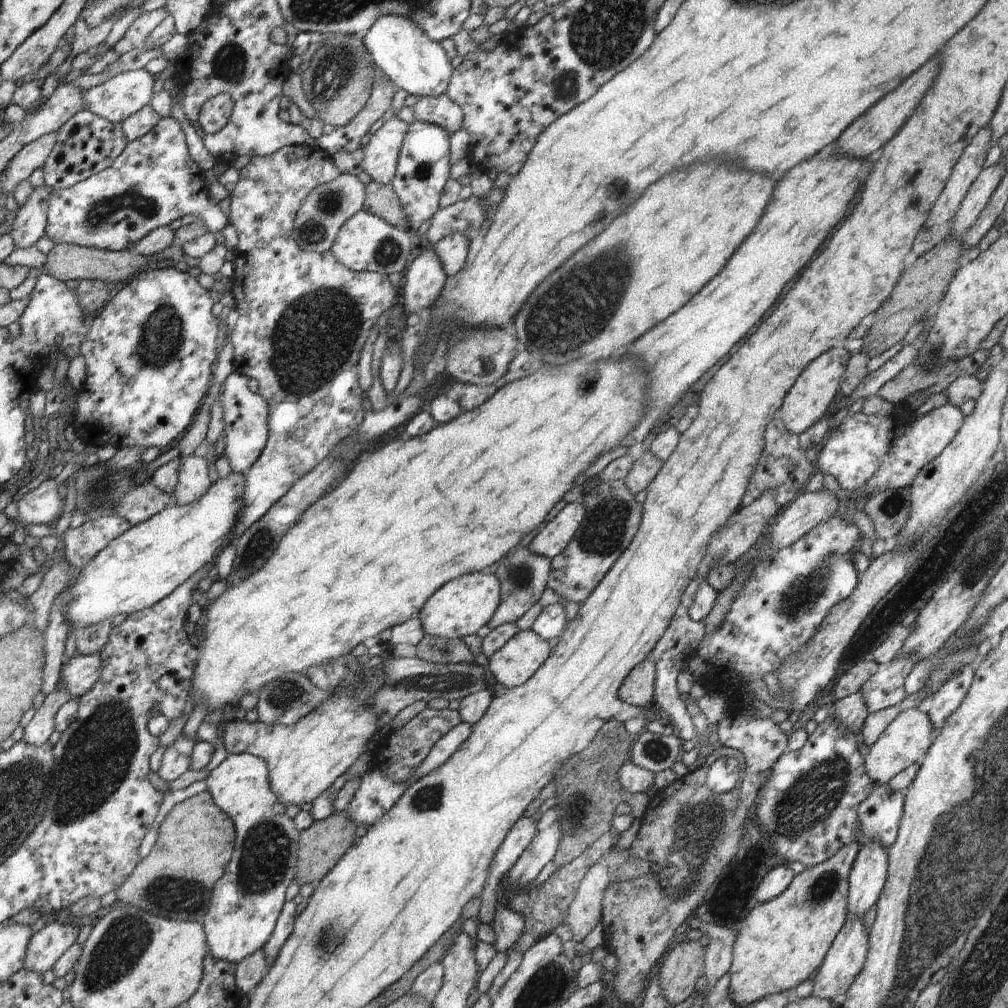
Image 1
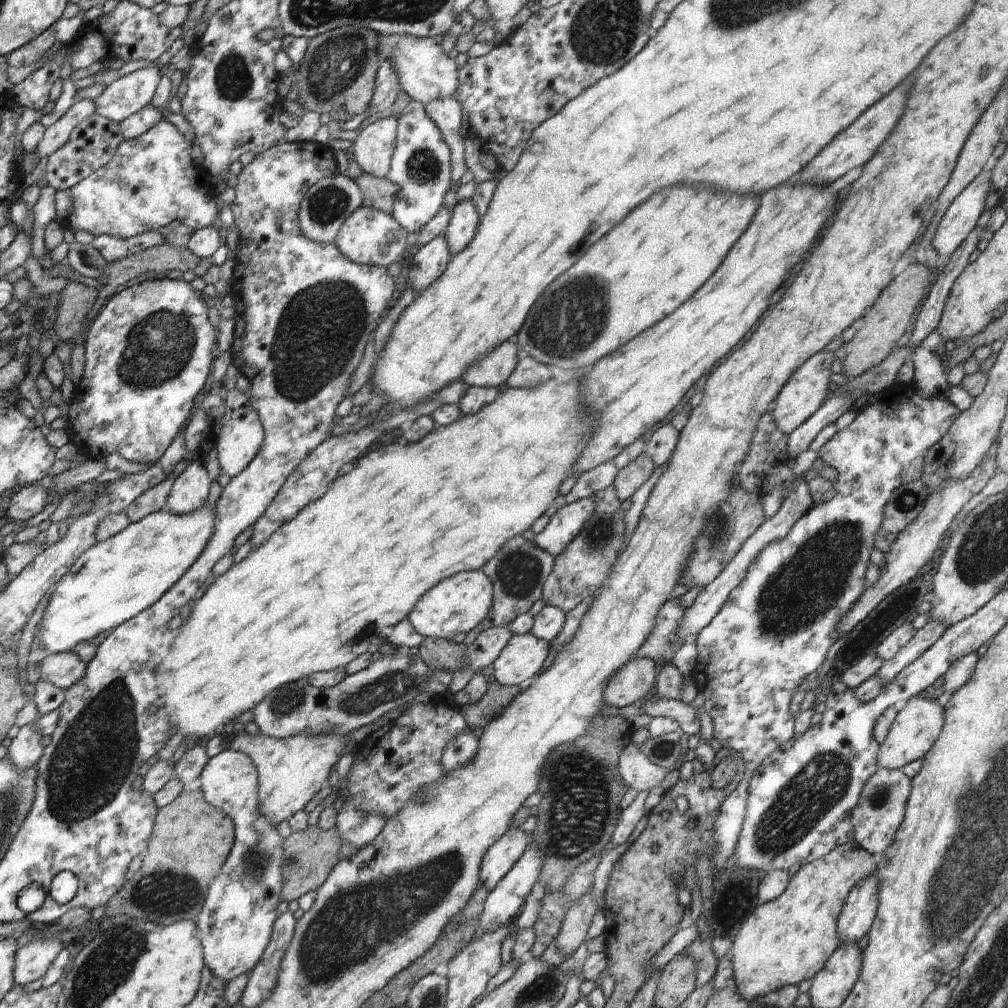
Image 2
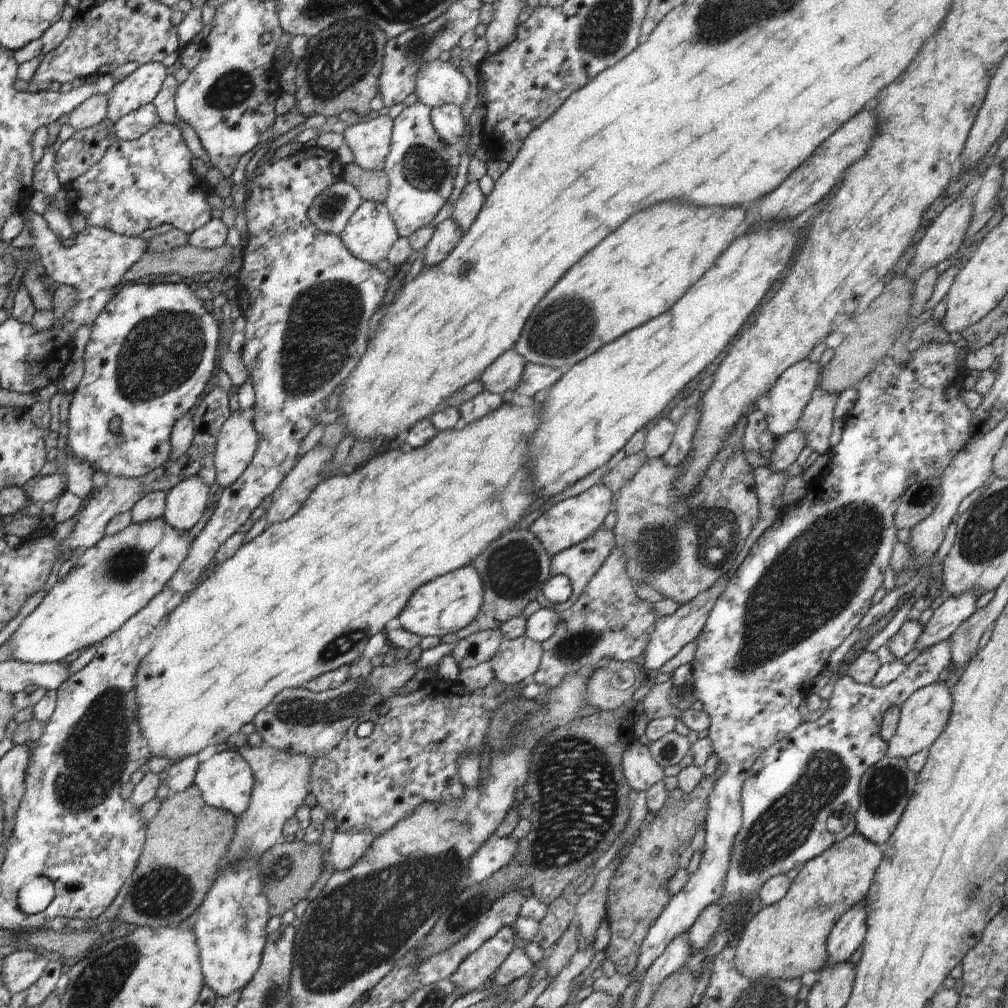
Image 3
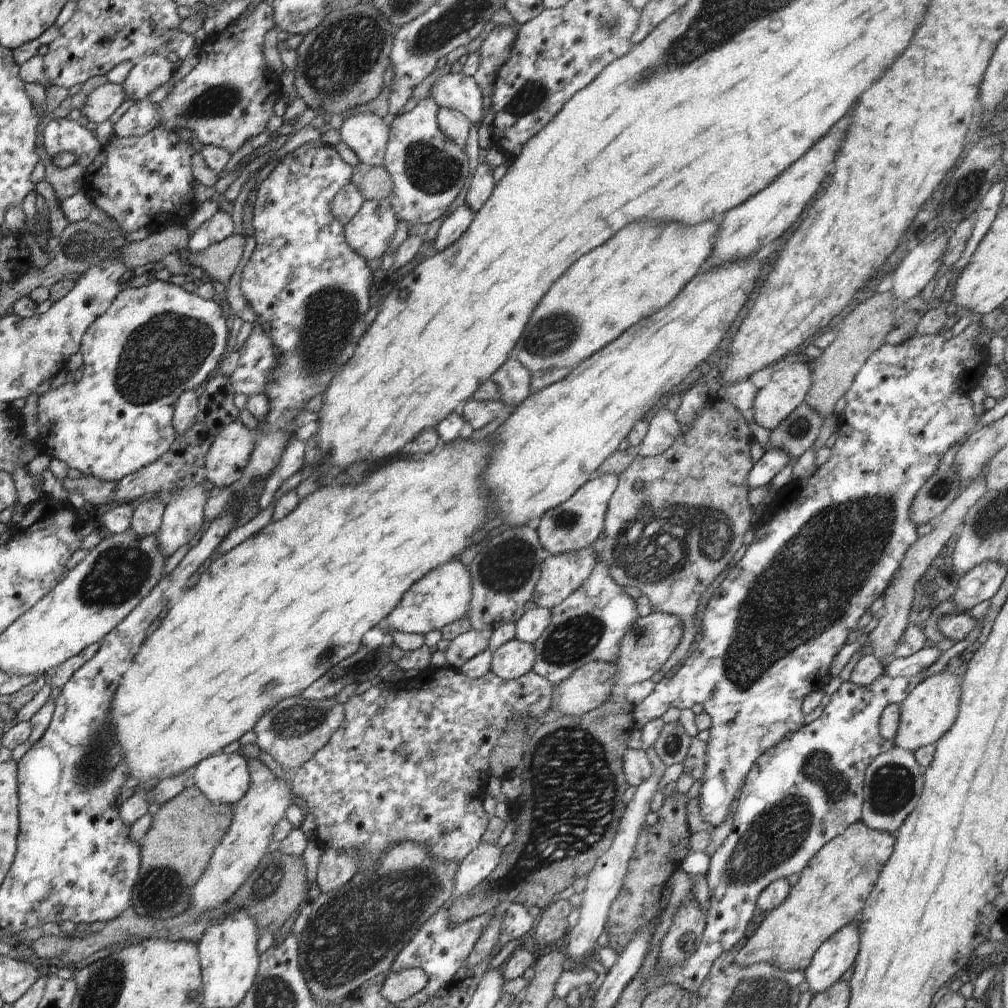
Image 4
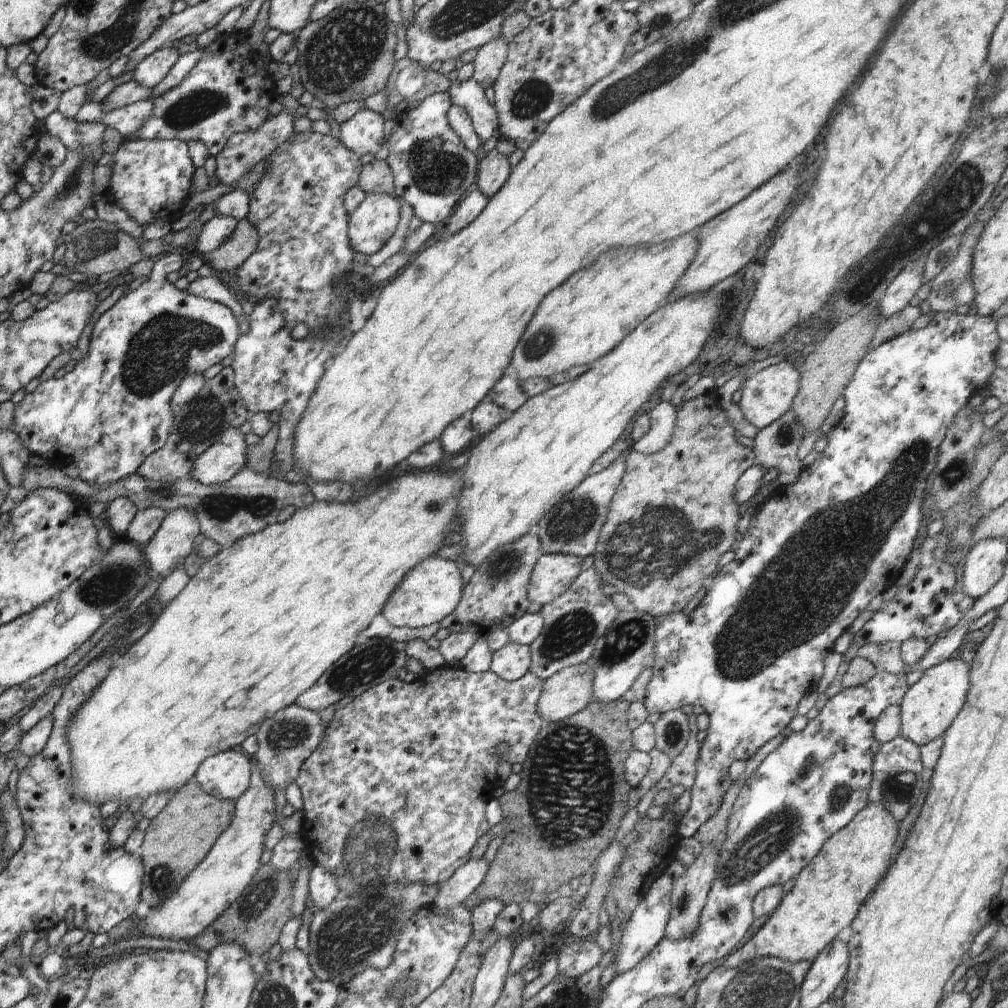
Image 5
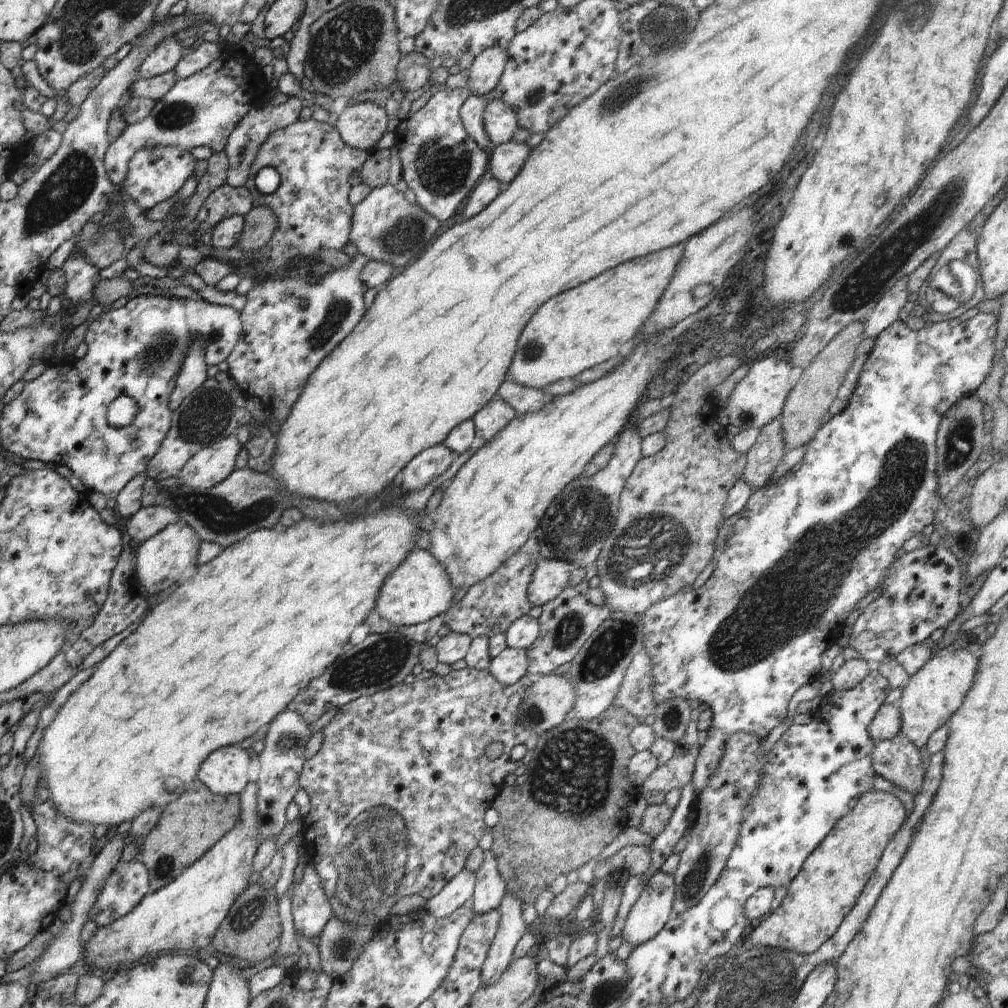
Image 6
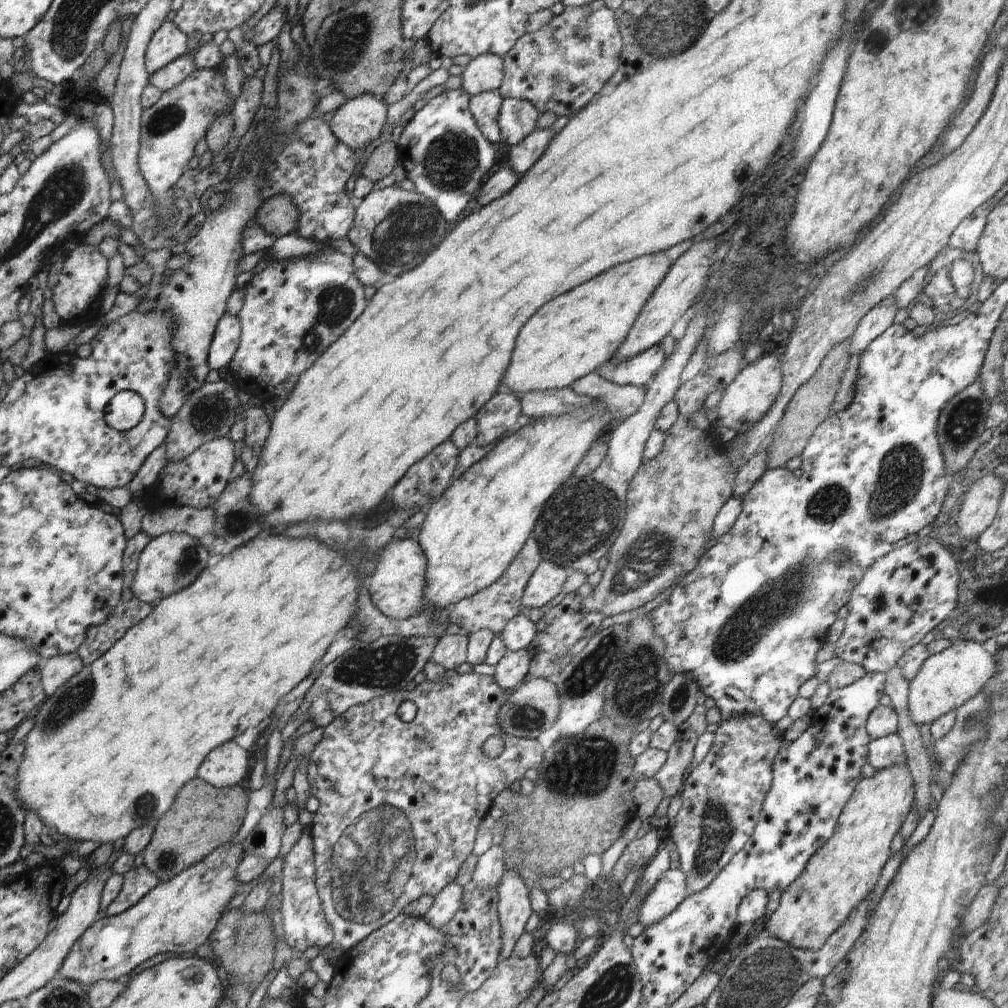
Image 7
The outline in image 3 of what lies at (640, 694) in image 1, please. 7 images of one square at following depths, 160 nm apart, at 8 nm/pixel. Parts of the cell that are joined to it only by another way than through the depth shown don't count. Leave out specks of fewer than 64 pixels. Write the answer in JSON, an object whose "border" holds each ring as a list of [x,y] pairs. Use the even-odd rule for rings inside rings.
{"border":[[[606,661],[587,680],[585,704],[613,711],[632,700],[632,694],[648,682],[650,674],[638,661]]]}

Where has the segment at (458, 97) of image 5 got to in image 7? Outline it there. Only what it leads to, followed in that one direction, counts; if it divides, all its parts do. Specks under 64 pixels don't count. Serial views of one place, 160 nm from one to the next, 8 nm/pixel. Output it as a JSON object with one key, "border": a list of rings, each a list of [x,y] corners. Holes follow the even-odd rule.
{"border":[[[504,99],[499,108],[497,123],[505,144],[514,146],[528,136],[536,129],[539,116],[537,108],[528,101]]]}

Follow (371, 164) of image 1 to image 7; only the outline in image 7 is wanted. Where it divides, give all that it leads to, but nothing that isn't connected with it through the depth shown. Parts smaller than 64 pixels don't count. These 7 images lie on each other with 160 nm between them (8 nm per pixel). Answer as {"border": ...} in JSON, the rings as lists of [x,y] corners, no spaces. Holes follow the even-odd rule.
{"border":[[[358,95],[334,111],[330,130],[353,151],[365,148],[383,133],[388,107],[379,96]]]}

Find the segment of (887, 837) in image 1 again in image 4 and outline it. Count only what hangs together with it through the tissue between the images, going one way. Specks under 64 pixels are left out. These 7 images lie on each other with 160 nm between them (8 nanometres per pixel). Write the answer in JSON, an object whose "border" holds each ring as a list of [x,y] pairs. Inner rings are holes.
{"border":[[[895,746],[890,752],[878,755],[865,772],[861,821],[872,830],[896,832],[919,801],[925,772],[914,753],[900,747]]]}

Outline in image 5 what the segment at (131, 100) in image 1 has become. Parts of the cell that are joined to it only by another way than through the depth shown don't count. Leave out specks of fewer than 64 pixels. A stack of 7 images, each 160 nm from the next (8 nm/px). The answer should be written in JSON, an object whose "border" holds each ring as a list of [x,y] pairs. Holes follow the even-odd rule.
{"border":[[[172,46],[155,50],[135,66],[132,80],[140,86],[152,89],[166,78],[179,58],[179,51]]]}

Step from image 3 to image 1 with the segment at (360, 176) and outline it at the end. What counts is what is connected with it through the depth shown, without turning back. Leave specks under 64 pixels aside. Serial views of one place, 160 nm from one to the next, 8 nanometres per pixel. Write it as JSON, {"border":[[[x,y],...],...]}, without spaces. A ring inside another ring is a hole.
{"border":[[[372,181],[365,186],[366,200],[363,209],[379,216],[382,220],[399,229],[410,230],[401,202],[391,185],[383,185]]]}

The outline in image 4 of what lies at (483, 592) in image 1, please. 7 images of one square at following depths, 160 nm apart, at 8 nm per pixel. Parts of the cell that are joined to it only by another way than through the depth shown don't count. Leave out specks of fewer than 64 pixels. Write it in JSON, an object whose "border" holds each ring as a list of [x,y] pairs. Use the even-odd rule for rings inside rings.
{"border":[[[458,560],[431,570],[415,582],[401,598],[396,608],[384,619],[387,629],[405,633],[428,634],[460,620],[470,608],[473,595],[469,567]]]}

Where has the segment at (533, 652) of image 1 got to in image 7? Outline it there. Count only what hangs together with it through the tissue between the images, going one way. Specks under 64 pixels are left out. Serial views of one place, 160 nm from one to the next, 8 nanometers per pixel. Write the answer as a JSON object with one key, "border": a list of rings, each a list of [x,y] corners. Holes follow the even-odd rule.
{"border":[[[522,649],[519,651],[506,651],[506,654],[497,662],[493,677],[500,688],[507,692],[515,690],[521,680],[529,673],[532,651]]]}

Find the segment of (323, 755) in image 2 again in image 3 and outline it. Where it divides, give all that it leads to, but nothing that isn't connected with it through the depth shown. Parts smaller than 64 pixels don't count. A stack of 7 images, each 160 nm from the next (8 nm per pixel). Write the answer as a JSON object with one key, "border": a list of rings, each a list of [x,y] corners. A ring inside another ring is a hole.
{"border":[[[266,743],[260,747],[247,744],[240,747],[238,752],[250,765],[254,784],[246,812],[236,818],[235,833],[219,866],[219,872],[224,869],[224,866],[229,867],[230,863],[246,855],[261,856],[282,840],[283,826],[286,821],[295,816],[296,810],[304,805],[306,796],[310,794],[311,768],[316,760],[311,756],[275,749]]]}

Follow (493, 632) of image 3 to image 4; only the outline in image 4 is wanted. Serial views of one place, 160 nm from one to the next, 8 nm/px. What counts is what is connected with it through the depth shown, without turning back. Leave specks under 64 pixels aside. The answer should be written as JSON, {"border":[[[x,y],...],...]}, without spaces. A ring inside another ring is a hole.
{"border":[[[468,630],[451,640],[448,649],[445,651],[447,666],[456,669],[462,668],[471,658],[484,652],[489,648],[489,640],[493,631],[472,631]]]}

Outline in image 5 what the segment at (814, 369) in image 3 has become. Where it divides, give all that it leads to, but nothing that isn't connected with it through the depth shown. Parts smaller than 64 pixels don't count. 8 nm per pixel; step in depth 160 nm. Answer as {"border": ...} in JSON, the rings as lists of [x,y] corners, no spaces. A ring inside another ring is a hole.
{"border":[[[787,360],[764,368],[746,379],[738,405],[747,422],[761,429],[784,416],[791,410],[792,401],[800,388],[800,379],[801,372]]]}

